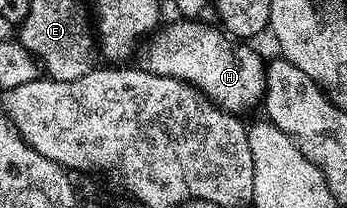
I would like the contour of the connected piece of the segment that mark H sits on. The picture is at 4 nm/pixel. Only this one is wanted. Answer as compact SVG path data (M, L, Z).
M178 18L175 24L159 27L141 49L140 67L145 72L176 78L199 88L213 104L225 112L243 114L263 103L266 95L266 65L246 42L235 42L221 27L213 28L197 19Z

